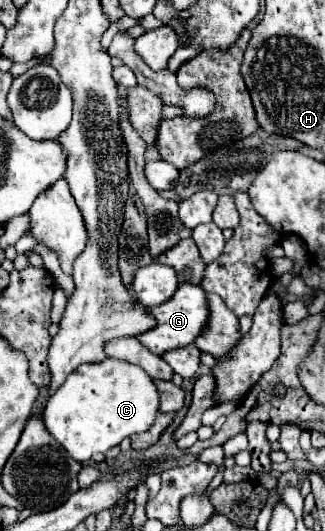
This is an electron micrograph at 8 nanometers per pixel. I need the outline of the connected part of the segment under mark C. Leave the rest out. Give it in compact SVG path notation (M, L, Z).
M106 359L100 363L82 363L46 401L42 423L46 431L80 463L94 453L106 453L124 437L144 433L158 413L158 391L154 381L138 365Z

